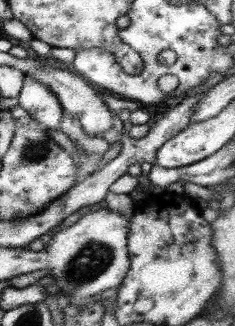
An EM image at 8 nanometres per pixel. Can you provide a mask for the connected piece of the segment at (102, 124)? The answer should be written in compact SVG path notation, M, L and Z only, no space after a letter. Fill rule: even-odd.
M36 62L31 69L24 71L25 74L32 74L32 77L41 83L44 83L51 92L59 98L60 106L74 117L78 117L81 127L89 136L100 137L100 133L111 129L114 124L114 115L109 110L103 99L97 95L94 85L88 83L83 77L78 74L63 70L60 68L53 68L52 66L45 66L39 70L39 64Z

